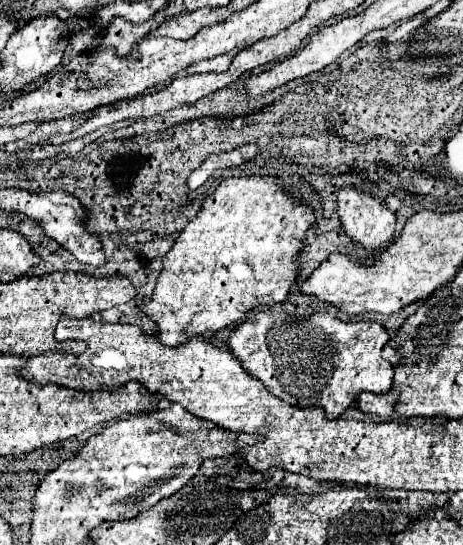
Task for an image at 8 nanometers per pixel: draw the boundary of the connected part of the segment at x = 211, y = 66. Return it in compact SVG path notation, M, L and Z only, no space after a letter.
M234 48L232 52L228 52L228 54L220 54L220 56L216 56L216 58L212 58L212 60L204 60L204 62L194 62L194 64L190 64L190 68L186 70L182 70L180 74L176 74L176 78L178 76L188 76L188 74L196 74L196 72L226 72L226 68L230 68L230 62L232 62L232 58L240 52L242 48Z

